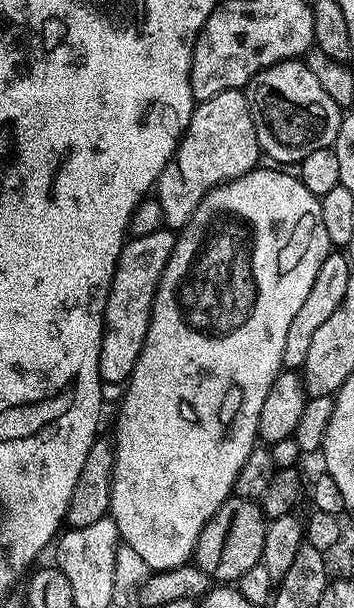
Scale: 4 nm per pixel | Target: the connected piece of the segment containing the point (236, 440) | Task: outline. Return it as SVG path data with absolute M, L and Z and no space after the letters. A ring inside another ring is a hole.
M257 168L250 171L249 174L242 175L241 178L235 178L229 182L222 183L220 186L212 187L198 204L198 208L194 212L192 219L184 225L183 230L179 231L176 248L164 269L162 280L156 289L155 302L152 305L152 320L146 334L146 344L138 356L138 364L134 364L134 372L131 378L129 378L126 383L126 389L128 389L128 391L125 392L124 403L120 406L120 419L116 422L117 434L116 438L114 437L114 453L116 459L114 460L114 472L112 473L112 508L110 517L116 521L116 527L120 532L123 545L134 548L134 552L138 552L138 556L142 556L142 560L146 560L149 571L152 572L157 570L173 570L179 566L189 565L189 563L193 561L200 533L206 528L208 521L218 512L218 508L222 508L224 501L233 497L238 474L242 472L242 466L246 464L250 452L256 449L258 445L258 416L262 416L262 404L266 401L266 392L270 392L270 384L274 384L274 380L280 375L283 367L282 352L286 348L286 332L290 329L290 320L294 320L294 316L298 316L298 308L302 308L302 304L306 304L306 296L310 296L310 288L314 288L314 280L322 268L322 260L326 260L326 256L330 253L330 243L326 236L326 224L322 224L320 199L310 192L310 188L306 188L306 184L300 182L299 177L297 177L295 173L283 174L283 172L280 171L283 169L272 169L276 170Z

